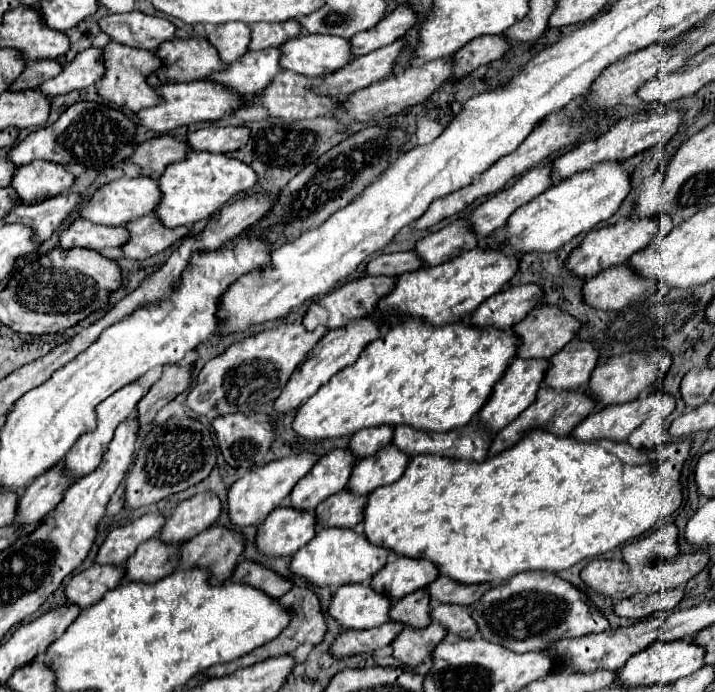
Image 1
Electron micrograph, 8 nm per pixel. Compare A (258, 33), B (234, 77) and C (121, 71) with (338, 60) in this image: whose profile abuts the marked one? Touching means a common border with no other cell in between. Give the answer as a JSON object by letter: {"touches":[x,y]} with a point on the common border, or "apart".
{"A":{"touches":[289,38]},"B":{"touches":[278,59]},"C":"apart"}

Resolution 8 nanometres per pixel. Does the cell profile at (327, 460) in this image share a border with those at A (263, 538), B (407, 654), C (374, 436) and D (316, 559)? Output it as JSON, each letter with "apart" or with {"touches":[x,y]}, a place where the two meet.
{"A":{"touches":[299,508]},"B":"apart","C":{"touches":[353,453]},"D":"apart"}

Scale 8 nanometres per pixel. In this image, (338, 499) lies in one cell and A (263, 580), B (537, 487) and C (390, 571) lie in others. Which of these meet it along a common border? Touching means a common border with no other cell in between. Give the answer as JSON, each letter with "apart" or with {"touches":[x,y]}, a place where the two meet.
{"A":"apart","B":{"touches":[364,507]},"C":"apart"}

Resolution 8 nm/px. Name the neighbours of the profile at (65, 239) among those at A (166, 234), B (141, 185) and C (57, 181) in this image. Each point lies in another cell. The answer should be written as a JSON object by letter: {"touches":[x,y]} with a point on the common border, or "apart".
{"A":{"touches":[127,236]},"B":{"touches":[100,224]},"C":"apart"}

